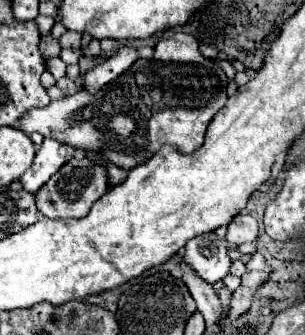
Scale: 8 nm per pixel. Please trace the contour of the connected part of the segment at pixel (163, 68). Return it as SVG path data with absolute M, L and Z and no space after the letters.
M176 33L170 39L162 39L154 47L154 55L150 59L138 59L126 73L102 87L96 95L78 91L72 97L52 101L48 107L30 109L24 113L24 117L20 117L18 129L28 135L36 131L44 137L54 137L60 143L72 145L76 149L98 151L118 167L134 169L136 165L150 159L152 153L156 153L166 143L176 145L182 153L194 153L204 143L208 123L216 111L226 105L226 85L226 73L216 61L202 57L198 41L188 33Z

